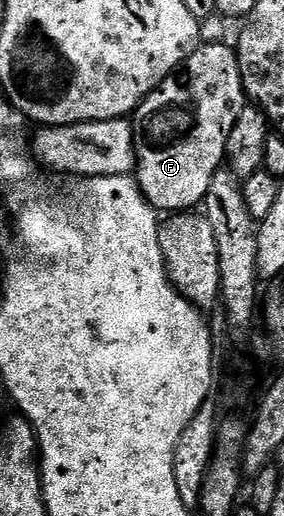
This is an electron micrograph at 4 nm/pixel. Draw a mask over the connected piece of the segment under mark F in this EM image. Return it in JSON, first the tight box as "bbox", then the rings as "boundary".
{"bbox":[130,42,248,212],"boundary":[[[211,42],[208,46],[207,43],[200,45],[183,61],[173,77],[165,79],[138,106],[130,119],[135,141],[133,178],[148,204],[159,212],[191,212],[202,203],[213,176],[224,165],[229,132],[233,132],[233,124],[237,124],[237,116],[241,116],[248,102],[247,93],[243,91],[238,53],[232,47],[230,50],[219,42]]]}

